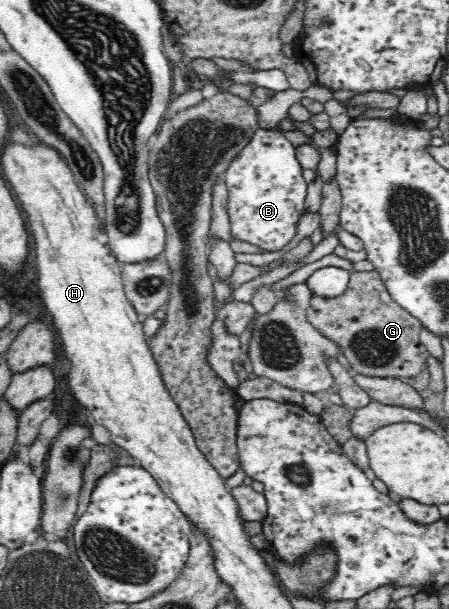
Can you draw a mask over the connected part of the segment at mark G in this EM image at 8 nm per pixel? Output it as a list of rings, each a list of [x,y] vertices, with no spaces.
[[[376,270],[351,271],[347,288],[339,296],[325,298],[313,293],[306,319],[327,338],[338,342],[352,373],[367,377],[395,376],[408,381],[426,368],[429,352],[419,338],[420,320],[391,298]]]

